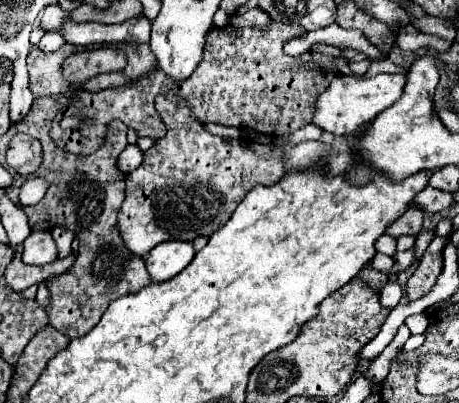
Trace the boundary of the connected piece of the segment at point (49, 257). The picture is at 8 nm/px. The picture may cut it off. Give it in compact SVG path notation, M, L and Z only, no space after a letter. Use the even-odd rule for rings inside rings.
M31 232L23 242L23 262L43 266L57 260L57 246L51 238L51 232Z

